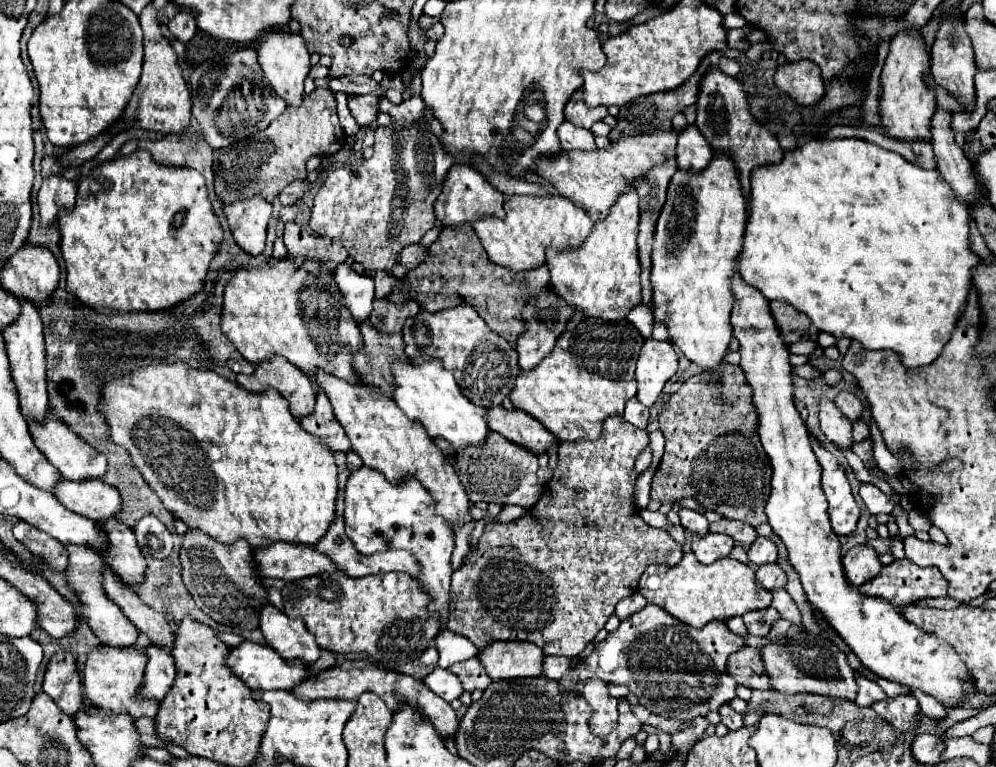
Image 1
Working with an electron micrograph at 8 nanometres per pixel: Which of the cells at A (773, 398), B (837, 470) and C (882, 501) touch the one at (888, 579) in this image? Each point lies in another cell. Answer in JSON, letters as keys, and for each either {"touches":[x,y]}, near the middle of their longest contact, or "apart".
{"A":{"touches":[878,597]},"B":"apart","C":"apart"}

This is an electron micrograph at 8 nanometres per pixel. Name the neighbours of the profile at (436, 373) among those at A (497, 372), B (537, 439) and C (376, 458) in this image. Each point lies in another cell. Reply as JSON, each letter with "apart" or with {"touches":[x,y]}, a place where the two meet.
{"A":{"touches":[453,376]},"B":{"touches":[487,421]},"C":{"touches":[413,421]}}

